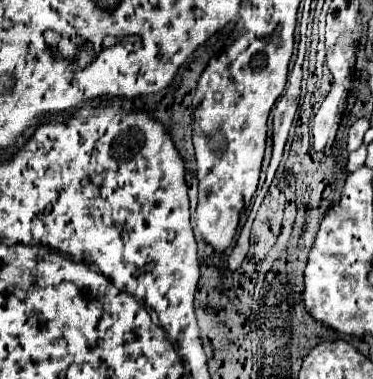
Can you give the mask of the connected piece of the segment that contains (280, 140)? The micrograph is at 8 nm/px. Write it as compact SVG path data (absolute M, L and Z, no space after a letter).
M297 65L297 67L293 67L293 73L289 77L283 97L279 97L279 101L273 109L273 157L271 157L273 167L271 167L271 173L275 171L275 163L283 155L287 133L293 123L295 111L299 107L299 93L301 93L301 77L299 77L299 65Z

